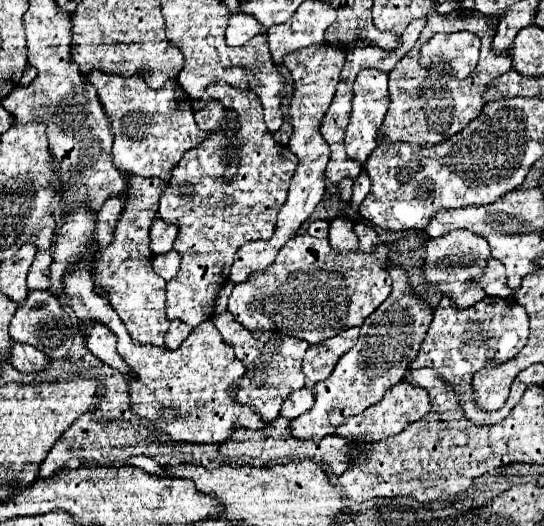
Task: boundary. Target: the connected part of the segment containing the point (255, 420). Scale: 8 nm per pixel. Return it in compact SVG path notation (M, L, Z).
M87 255L81 261L81 265L77 265L77 269L73 269L73 273L69 273L69 277L65 277L65 295L71 297L71 301L73 301L71 307L77 313L77 317L81 317L81 319L89 317L93 321L101 321L117 335L117 351L131 369L131 375L127 377L127 387L129 387L131 409L135 415L149 419L155 425L155 429L167 433L173 441L189 441L189 443L223 443L229 439L229 431L233 431L237 425L245 427L245 429L263 429L267 425L249 407L243 407L239 403L229 405L229 403L221 403L221 399L215 399L215 375L241 375L245 367L241 365L241 361L237 361L237 357L233 355L233 349L229 347L229 343L225 343L225 339L217 331L213 319L207 319L201 325L197 325L191 331L191 335L183 341L183 345L175 351L167 349L167 347L139 345L139 343L131 341L131 335L127 333L123 321L109 305L107 298L101 297L93 291L93 281L89 277L87 261L91 261L91 255Z

